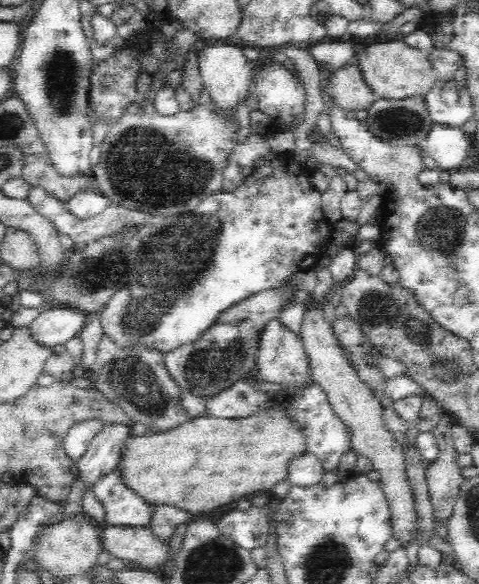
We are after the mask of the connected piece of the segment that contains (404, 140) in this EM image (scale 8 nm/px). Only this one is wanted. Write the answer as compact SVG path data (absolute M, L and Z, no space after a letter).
M422 96L398 101L376 100L371 103L367 112L368 116L364 121L369 132L383 144L390 144L392 147L415 147L427 139L432 129Z

